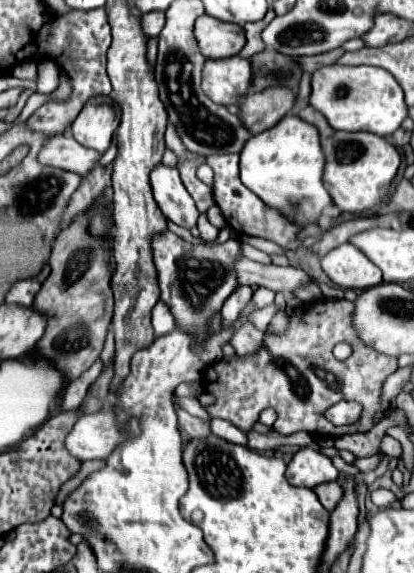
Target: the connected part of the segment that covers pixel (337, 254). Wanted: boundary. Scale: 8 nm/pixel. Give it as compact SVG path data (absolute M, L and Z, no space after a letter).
M351 243L331 249L321 259L321 267L327 277L343 289L369 289L381 283L381 269Z

